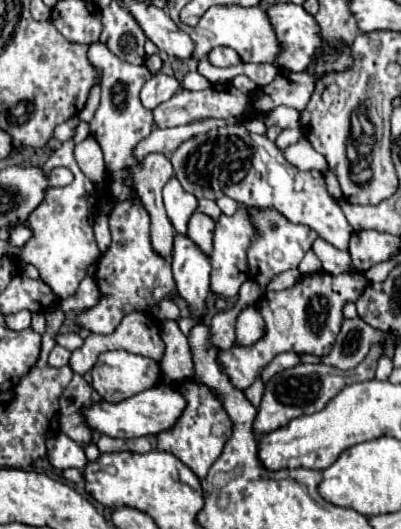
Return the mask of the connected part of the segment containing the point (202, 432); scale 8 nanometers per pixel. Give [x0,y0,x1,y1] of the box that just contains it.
[157,380,231,478]

